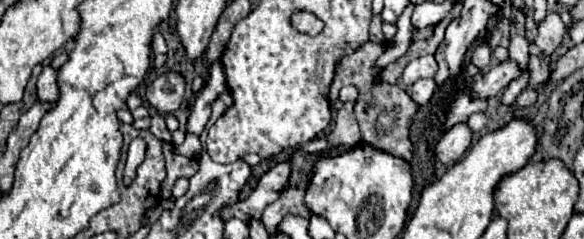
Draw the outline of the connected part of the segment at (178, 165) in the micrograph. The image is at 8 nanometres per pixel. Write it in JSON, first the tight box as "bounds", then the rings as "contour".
{"bounds":[161,144,197,198],"contour":[[[163,144],[163,152],[165,152],[165,160],[167,160],[167,178],[163,180],[161,196],[169,198],[175,180],[179,180],[183,176],[191,178],[197,172],[197,160],[185,158],[181,154],[175,154],[173,152],[173,144]]]}

